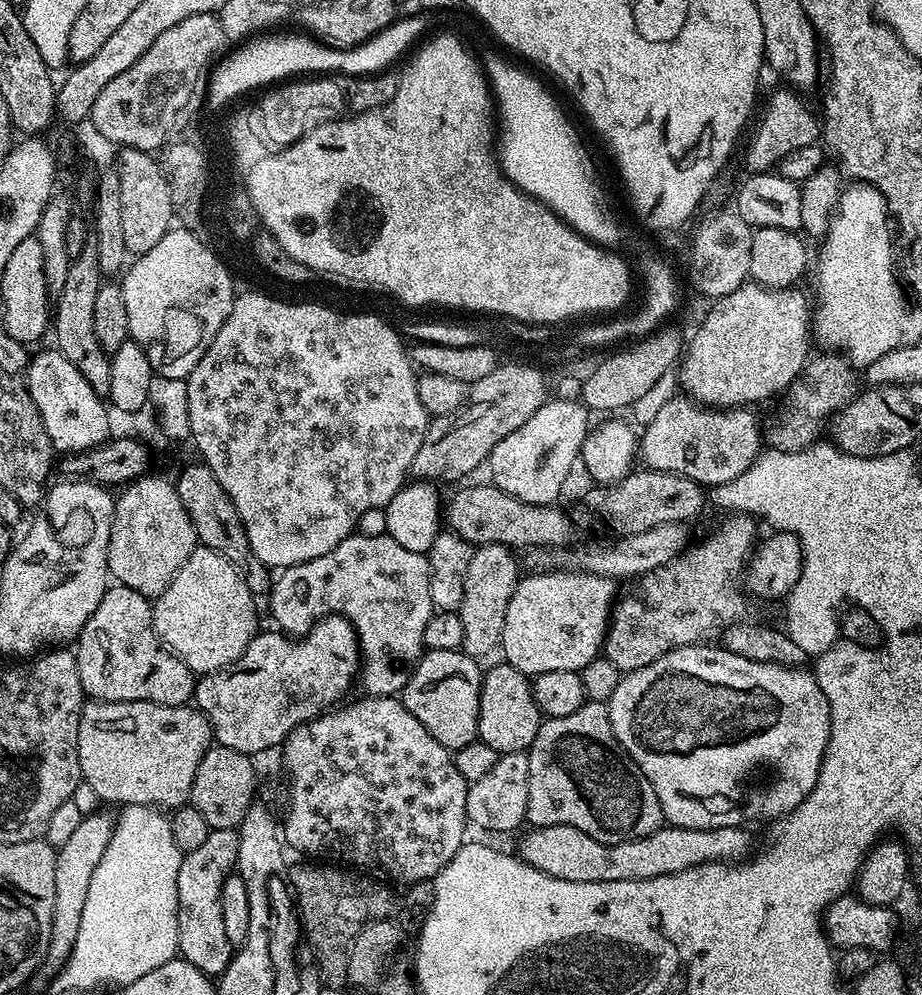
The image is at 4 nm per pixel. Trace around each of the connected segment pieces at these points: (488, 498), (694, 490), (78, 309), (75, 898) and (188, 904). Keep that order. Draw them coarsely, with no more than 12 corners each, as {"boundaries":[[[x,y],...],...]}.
{"boundaries":[[[495,484],[446,504],[446,524],[474,546],[573,543],[556,504],[527,504]],[[641,467],[593,487],[589,510],[620,536],[692,522],[705,485]],[[98,254],[72,260],[54,300],[54,348],[104,398],[110,359],[94,334]],[[89,811],[56,849],[44,964],[63,968],[113,817]],[[235,828],[211,829],[178,866],[178,952],[209,978],[234,955],[223,882]]]}

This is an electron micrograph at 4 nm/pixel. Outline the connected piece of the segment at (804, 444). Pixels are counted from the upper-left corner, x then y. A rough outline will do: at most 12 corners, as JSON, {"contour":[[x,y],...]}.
{"contour":[[813,355],[766,428],[767,447],[797,452],[856,399],[858,372]]}

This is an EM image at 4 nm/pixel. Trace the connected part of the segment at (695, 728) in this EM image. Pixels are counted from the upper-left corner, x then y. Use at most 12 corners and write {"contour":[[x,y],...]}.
{"contour":[[691,644],[610,726],[674,828],[788,816],[830,702],[803,667]]}

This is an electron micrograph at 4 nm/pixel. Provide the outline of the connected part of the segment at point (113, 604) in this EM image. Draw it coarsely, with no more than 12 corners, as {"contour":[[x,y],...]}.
{"contour":[[113,583],[74,644],[85,697],[187,705],[197,677]]}

